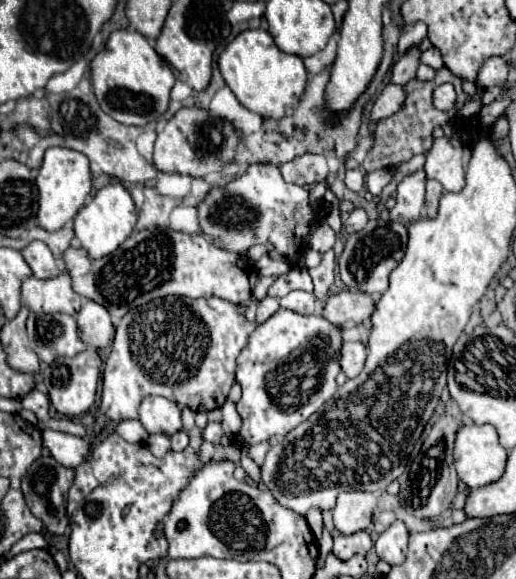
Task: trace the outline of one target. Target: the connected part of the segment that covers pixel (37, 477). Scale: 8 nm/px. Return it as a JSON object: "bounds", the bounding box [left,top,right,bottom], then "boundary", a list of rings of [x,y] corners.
{"bounds":[21,457,73,535],"boundary":[[[39,457],[35,463],[31,463],[31,467],[27,469],[25,477],[21,479],[21,489],[25,495],[25,501],[31,509],[31,513],[43,521],[43,525],[47,527],[49,533],[53,535],[63,535],[67,525],[69,525],[69,517],[67,517],[67,491],[73,485],[73,469],[63,467],[61,463],[57,463],[53,457]]]}

